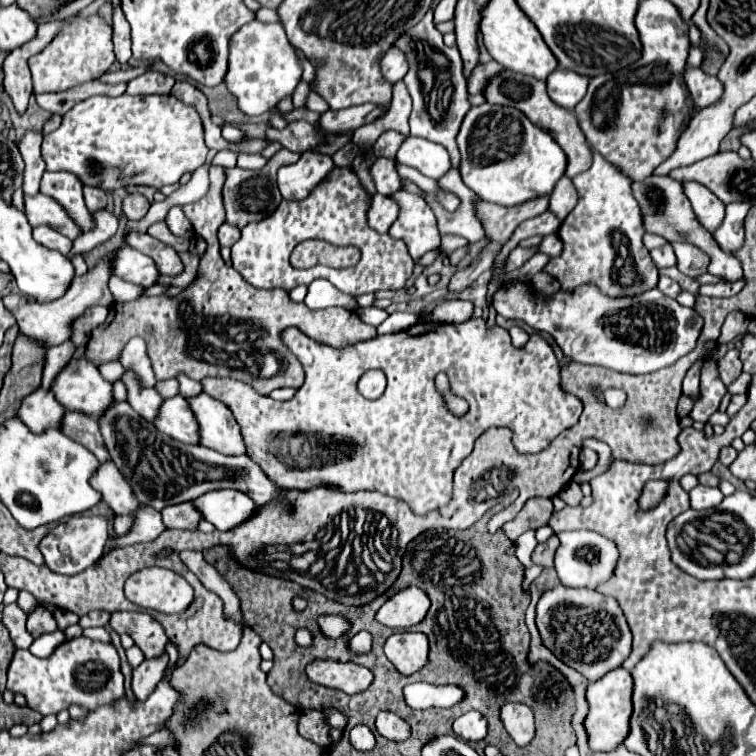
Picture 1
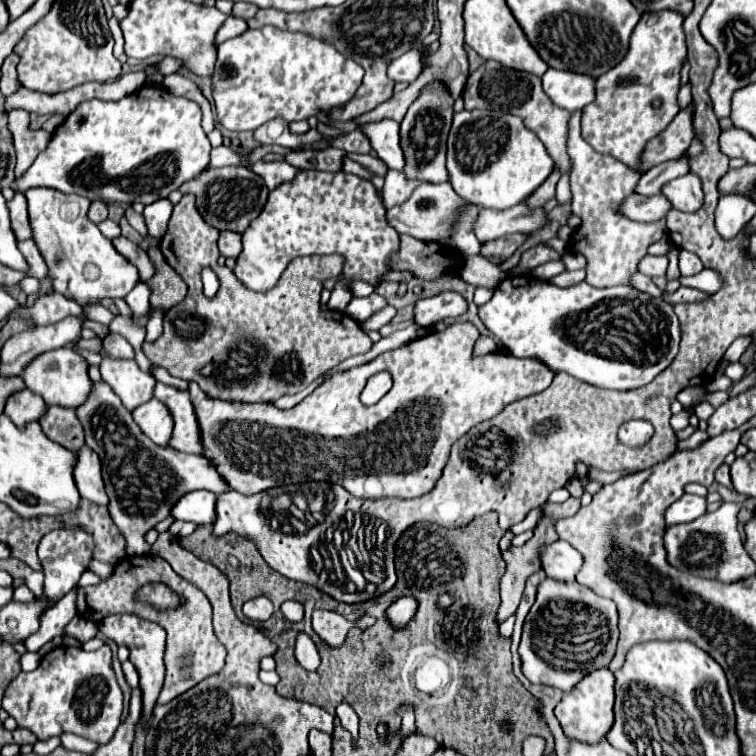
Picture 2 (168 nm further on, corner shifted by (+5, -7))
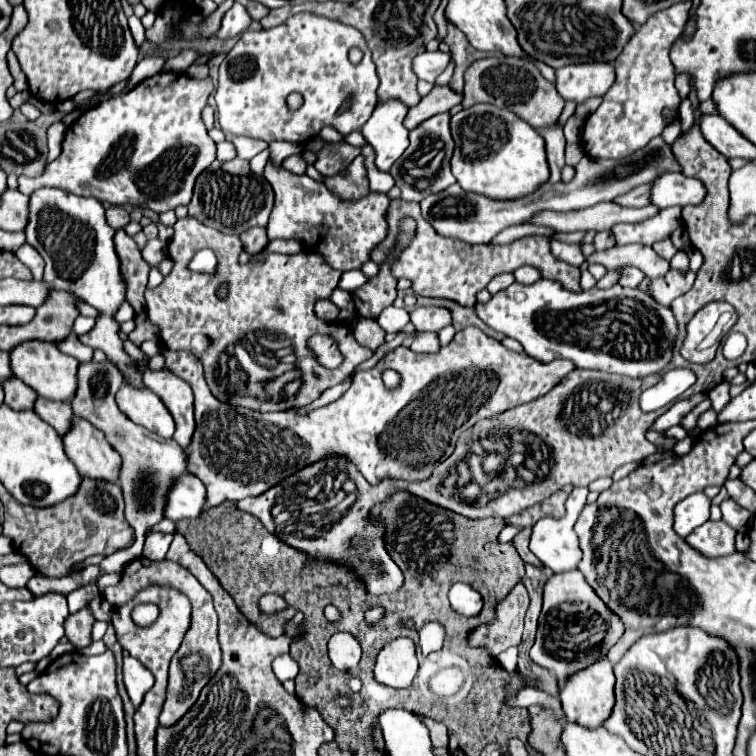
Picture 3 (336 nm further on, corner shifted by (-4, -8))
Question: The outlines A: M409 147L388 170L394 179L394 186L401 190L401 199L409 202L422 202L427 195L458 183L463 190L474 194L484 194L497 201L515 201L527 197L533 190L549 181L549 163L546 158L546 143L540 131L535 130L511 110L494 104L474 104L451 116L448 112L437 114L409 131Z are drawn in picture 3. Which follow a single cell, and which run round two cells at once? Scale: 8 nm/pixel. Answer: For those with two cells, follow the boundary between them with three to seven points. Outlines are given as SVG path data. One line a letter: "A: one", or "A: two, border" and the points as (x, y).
A: two, border (452, 116), (449, 119), (449, 131), (453, 140), (453, 152), (449, 166), (456, 182)

